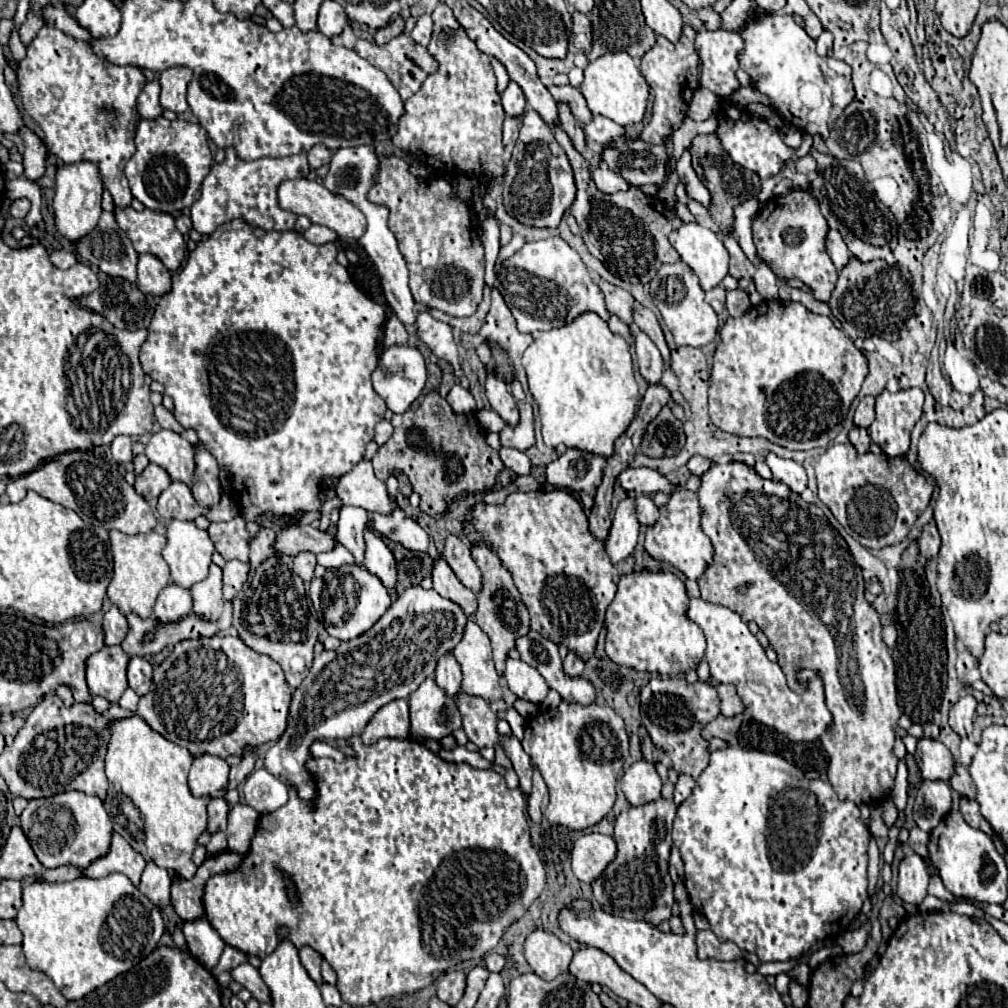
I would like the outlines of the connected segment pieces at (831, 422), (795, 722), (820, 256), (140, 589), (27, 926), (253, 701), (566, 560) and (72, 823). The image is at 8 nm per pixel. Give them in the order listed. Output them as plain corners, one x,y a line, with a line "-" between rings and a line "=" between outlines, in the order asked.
774,299
774,301
762,301
760,305
752,307
748,313
744,313
742,317
738,319
728,319
724,323
724,327
720,329
720,341
718,341
718,347
716,347
716,353
714,353
714,361
712,361
712,375
710,375
710,381
714,385
710,385
708,389
708,397
710,397
710,419
716,427
728,431
728,433
736,433
736,435
746,435
746,437
764,437
772,443
778,443
786,449
816,449
816,447
826,447
842,429
842,423
848,415
848,409
850,409
850,403
856,399
856,395
860,393
860,387
862,387
862,381
866,379
868,375
868,361
866,357
862,355
860,349
854,347
852,339
848,335
844,335
842,329
834,327
834,323
828,319
828,317
822,317
822,315
816,315
812,311
808,311
804,305
798,305
798,303
792,303
792,301
780,301
780,299
=
690,599
688,617
698,623
706,635
706,661
710,665
712,679
736,685
736,691
744,703
744,711
750,713
752,719
776,729
778,733
784,733
792,743
816,741
832,725
832,715
824,701
824,689
818,671
800,669
798,681
806,683
808,687
804,693
794,693
786,683
782,667
768,661
764,647
750,633
748,625
738,613
722,605
712,605
704,599
=
794,189
784,197
772,197
752,223
752,237
758,255
778,277
798,279
814,291
814,297
828,301
838,279
838,269
830,261
824,239
828,223
822,217
818,203
810,197
810,189
=
110,531
110,547
112,547
114,573
108,585
108,599
120,609
122,615
136,613
142,619
150,617
158,593
170,583
170,569
162,557
166,537
156,531
140,535
124,535
120,531
=
110,873
102,879
88,879
78,877
68,883
28,883
24,885
22,893
22,909
18,911
16,923
20,931
24,933
24,955
26,963
34,971
42,971
52,983
64,983
62,995
68,1001
82,999
90,991
102,987
116,975
124,973
134,965
134,959
140,953
152,951
162,933
164,933
164,921
160,915
160,909
156,909
148,897
142,897
142,893
130,885
130,879
122,873
=
202,637
186,639
174,645
174,651
154,669
150,693
140,697
138,715
164,739
186,747
194,757
210,753
222,759
244,755
246,749
256,749
262,743
276,741
286,729
288,705
294,689
286,683
282,667
268,655
256,653
240,637
=
560,489
512,493
502,505
478,503
470,509
464,533
476,545
490,545
510,569
530,613
530,629
564,643
582,661
594,655
604,613
616,595
618,573
602,541
588,531
588,517
572,493
=
78,791
28,801
28,807
20,815
20,827
28,837
38,861
48,869
60,865
86,867
90,861
106,855
112,837
112,821
102,801
94,795

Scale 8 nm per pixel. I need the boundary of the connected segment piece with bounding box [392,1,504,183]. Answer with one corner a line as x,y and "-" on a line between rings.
440,1
436,5
432,19
434,33
426,49
438,61
438,69
404,101
404,115
398,119
398,131
392,137
392,143
398,149
416,155
428,167
474,173
494,183
504,175
504,109
496,91
490,57
470,41
446,3

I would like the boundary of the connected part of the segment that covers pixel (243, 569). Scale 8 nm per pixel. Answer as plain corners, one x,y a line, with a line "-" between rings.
228,561
224,567
224,601
232,601
248,579
248,563

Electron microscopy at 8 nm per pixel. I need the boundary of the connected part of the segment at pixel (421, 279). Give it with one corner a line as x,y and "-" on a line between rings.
384,157
380,161
380,171
374,189
370,189
370,201
384,203
390,209
390,231
398,239
400,253
410,271
410,291
418,305
440,309
452,317
474,315
478,303
482,301
484,287
484,247
478,239
478,227
472,221
468,203
460,201
456,189
444,179
432,179
418,183
408,171
408,163
398,157

